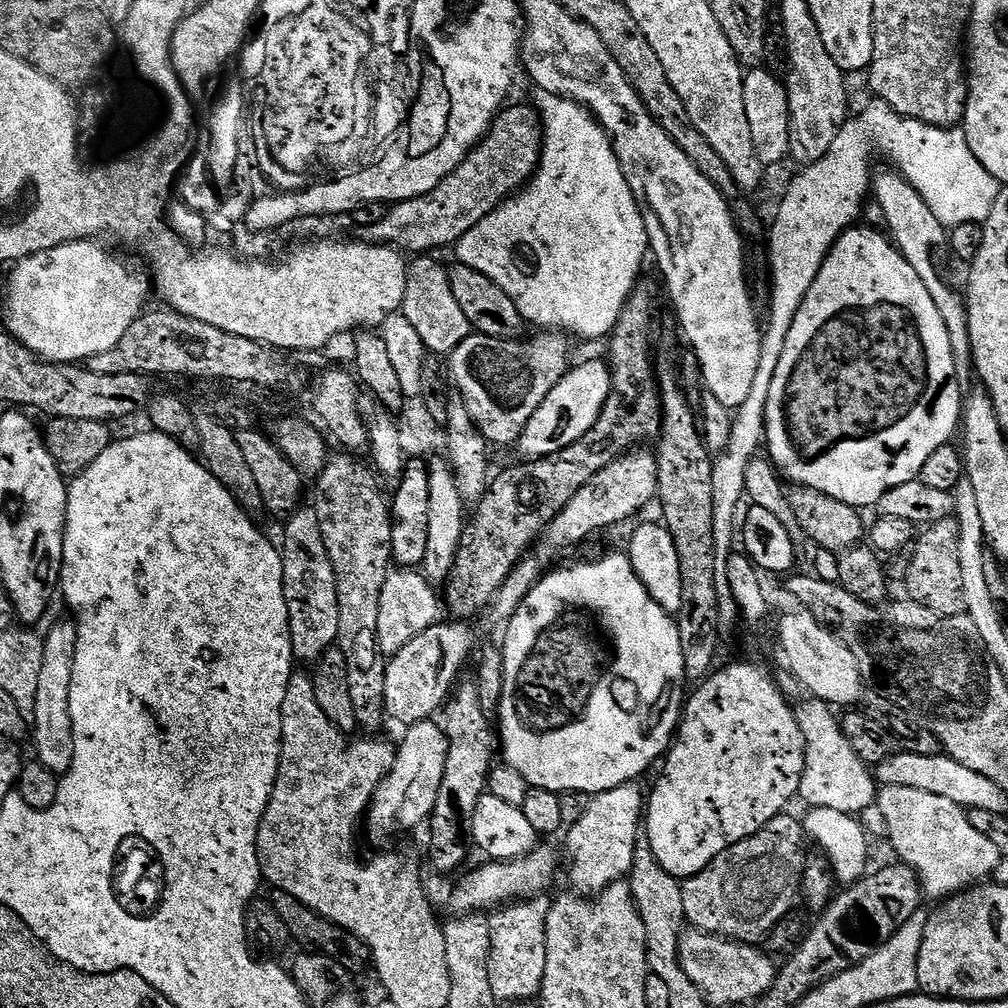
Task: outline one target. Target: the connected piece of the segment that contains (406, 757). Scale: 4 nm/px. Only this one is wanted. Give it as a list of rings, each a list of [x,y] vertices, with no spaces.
[[[423,720],[407,725],[404,741],[399,741],[396,761],[390,774],[372,795],[371,805],[366,813],[366,828],[376,840],[384,840],[404,819],[408,828],[416,828],[432,815],[434,802],[438,800],[438,786],[442,786],[442,774],[446,774],[448,740],[443,727],[432,720]]]

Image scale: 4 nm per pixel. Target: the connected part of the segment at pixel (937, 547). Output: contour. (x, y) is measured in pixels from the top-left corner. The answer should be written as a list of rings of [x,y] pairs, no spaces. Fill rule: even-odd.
[[[949,518],[927,525],[919,533],[911,552],[912,561],[908,564],[907,599],[943,616],[961,615],[965,607],[962,598],[962,566],[958,562],[958,522],[956,519]]]

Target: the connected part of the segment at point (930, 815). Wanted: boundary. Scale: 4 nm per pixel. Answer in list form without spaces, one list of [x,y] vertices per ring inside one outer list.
[[[890,786],[889,788],[881,787],[878,792],[878,803],[886,818],[886,830],[888,831],[887,843],[892,843],[892,848],[897,852],[899,863],[908,865],[916,871],[917,878],[920,879],[920,891],[925,897],[928,896],[935,902],[943,901],[945,898],[954,896],[958,892],[965,891],[973,886],[979,885],[981,882],[987,881],[989,877],[995,873],[998,863],[998,853],[994,850],[994,842],[989,842],[983,834],[978,834],[978,830],[974,830],[974,826],[970,826],[968,814],[965,809],[959,808],[954,802],[950,802],[950,798],[938,798],[938,794],[926,794],[922,790],[910,790],[906,786]]]

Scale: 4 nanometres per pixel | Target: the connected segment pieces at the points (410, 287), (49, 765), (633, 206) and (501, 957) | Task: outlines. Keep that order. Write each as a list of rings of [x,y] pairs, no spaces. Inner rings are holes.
[[[420,254],[409,263],[406,278],[406,294],[402,315],[418,330],[418,338],[422,338],[425,349],[432,354],[450,354],[467,336],[473,335],[471,322],[454,298],[448,281],[449,271],[431,255]],[[416,260],[416,261],[415,261]]]
[[[75,623],[56,624],[43,637],[42,671],[38,677],[38,694],[30,717],[30,740],[36,743],[35,759],[46,770],[63,774],[74,762],[74,734],[70,722],[70,682],[74,674],[76,653]]]
[[[540,92],[537,95],[537,100],[534,100],[534,107],[537,112],[540,113],[540,124],[544,127],[544,148],[540,151],[540,164],[536,167],[536,174],[532,177],[531,180],[528,181],[527,184],[524,185],[523,188],[520,189],[519,192],[516,193],[515,196],[508,197],[507,200],[504,201],[503,204],[497,206],[492,213],[486,218],[482,218],[482,222],[478,222],[478,226],[474,226],[474,230],[470,230],[464,235],[459,242],[457,242],[454,246],[454,253],[456,252],[456,260],[461,264],[465,264],[467,267],[472,267],[476,271],[480,271],[482,274],[486,276],[486,278],[490,278],[491,282],[496,283],[498,286],[502,288],[514,300],[514,304],[517,306],[518,310],[521,314],[524,315],[527,323],[529,325],[534,326],[537,324],[537,329],[540,330],[559,330],[564,334],[571,334],[573,337],[581,336],[584,340],[600,340],[603,341],[605,337],[611,333],[612,328],[618,322],[618,318],[622,314],[622,310],[624,309],[624,304],[628,300],[629,296],[632,295],[633,288],[637,287],[638,277],[641,275],[640,267],[644,264],[644,255],[647,257],[650,252],[650,245],[648,243],[648,231],[646,230],[646,226],[644,225],[646,216],[645,213],[640,211],[640,203],[634,198],[634,194],[630,190],[630,186],[626,182],[626,178],[622,174],[622,166],[618,166],[618,158],[614,154],[614,150],[612,149],[612,140],[609,136],[604,133],[604,128],[602,125],[598,123],[596,117],[592,115],[591,112],[588,111],[587,108],[582,108],[580,105],[574,103],[572,100],[568,100],[564,96],[555,96],[554,94],[550,94],[549,92]]]
[[[541,894],[526,900],[517,900],[510,904],[505,904],[491,913],[488,925],[490,926],[490,990],[494,990],[497,1001],[510,1005],[516,1001],[535,1001],[540,995],[540,983],[544,981],[546,974],[546,918],[550,914],[552,900],[547,895]]]

